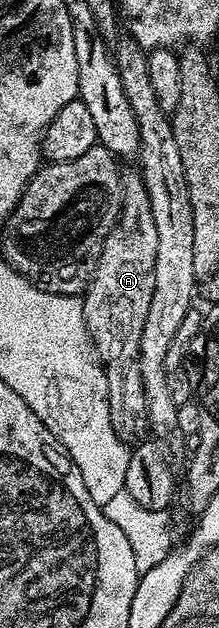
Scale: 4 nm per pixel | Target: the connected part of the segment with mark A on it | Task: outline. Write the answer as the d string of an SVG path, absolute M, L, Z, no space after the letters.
M122 172L121 187L121 213L117 225L102 243L97 266L94 268L88 288L83 293L83 315L89 328L89 340L93 342L93 348L105 370L111 427L121 441L137 443L150 432L143 375L139 375L139 337L143 335L143 323L147 323L147 307L151 307L151 291L155 291L155 250L159 248L159 234L155 232L155 215L151 215L151 199L147 195L147 187L140 172Z

